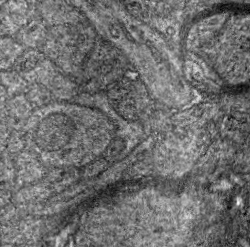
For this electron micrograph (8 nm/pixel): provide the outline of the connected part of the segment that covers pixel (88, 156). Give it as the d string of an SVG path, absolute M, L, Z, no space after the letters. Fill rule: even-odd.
M52 100L47 105L35 107L24 128L25 149L33 151L47 168L82 168L102 157L116 137L115 125L101 111L73 102Z

